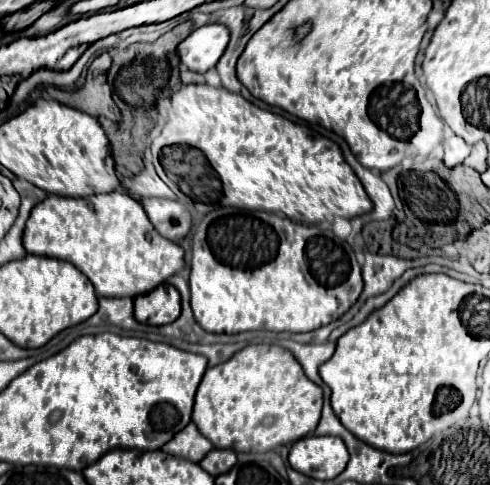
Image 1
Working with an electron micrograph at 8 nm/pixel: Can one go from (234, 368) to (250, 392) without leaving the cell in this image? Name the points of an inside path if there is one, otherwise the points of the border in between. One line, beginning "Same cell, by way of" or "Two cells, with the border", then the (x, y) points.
Same cell, by way of (249, 388)

